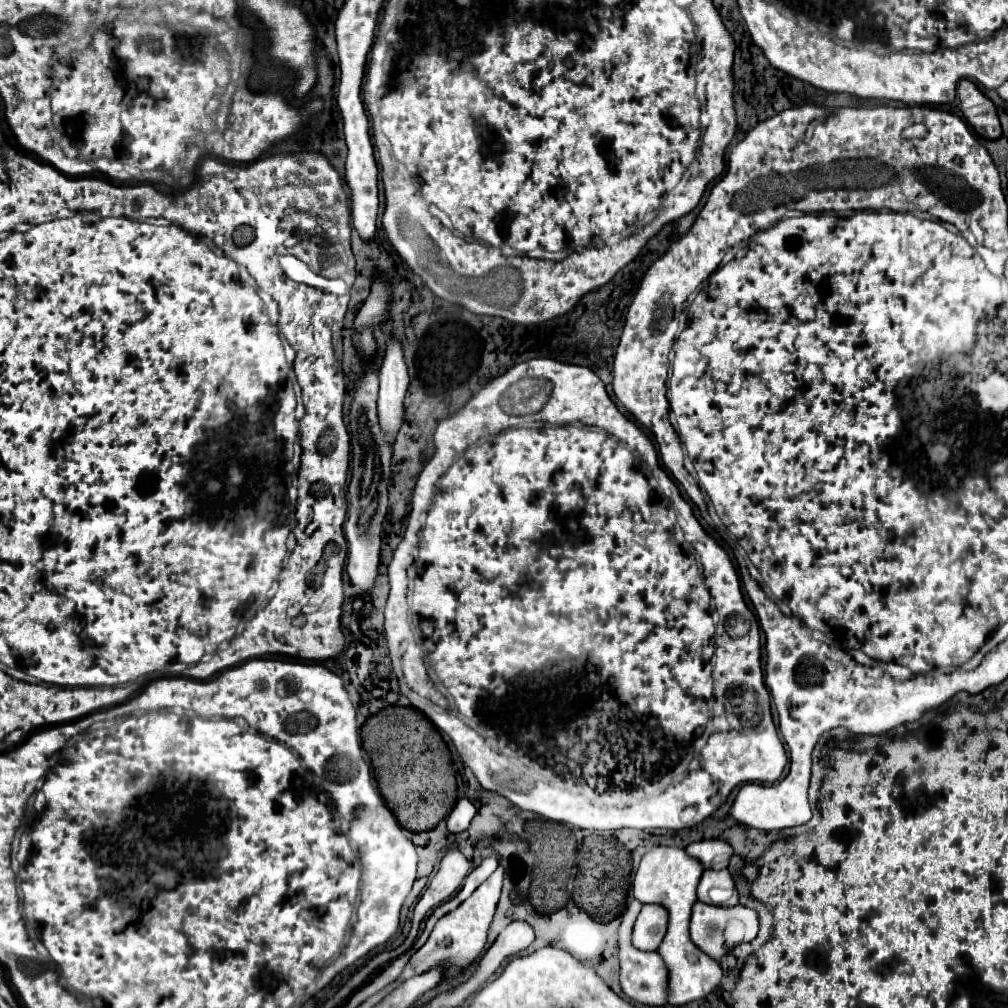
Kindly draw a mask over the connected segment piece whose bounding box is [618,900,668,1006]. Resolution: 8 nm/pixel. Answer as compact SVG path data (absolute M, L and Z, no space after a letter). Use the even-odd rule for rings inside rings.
M632 900L624 914L620 916L622 924L620 924L620 984L622 990L628 998L640 1002L640 1004L648 1004L648 1006L664 1006L668 1004L668 968L664 964L664 960L660 960L660 954L656 952L644 952L632 946L632 928L634 922L638 918L638 910L642 908L642 904L638 900Z

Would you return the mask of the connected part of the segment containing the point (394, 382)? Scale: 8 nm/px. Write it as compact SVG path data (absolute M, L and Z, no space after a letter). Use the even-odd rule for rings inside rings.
M392 338L386 344L384 362L380 368L378 418L384 438L394 446L404 422L404 394L408 388L408 372L402 358L402 346Z

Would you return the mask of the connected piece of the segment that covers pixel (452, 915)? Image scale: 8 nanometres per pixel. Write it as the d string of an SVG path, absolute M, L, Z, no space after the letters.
M498 866L496 872L490 874L490 878L486 882L482 882L472 894L468 900L464 900L458 908L450 910L448 914L444 914L434 930L430 932L430 938L426 940L426 944L410 958L410 962L406 964L406 968L402 970L402 974L398 976L398 984L402 980L408 980L416 974L422 974L426 972L428 968L432 968L434 964L440 964L440 962L446 962L446 976L454 976L458 972L462 972L468 964L476 962L484 944L486 944L486 934L488 934L488 926L492 922L492 916L494 916L494 910L496 910L496 904L498 904L498 898L500 898L500 888L502 888L502 880L504 880L504 874L506 874L506 868L504 866Z

